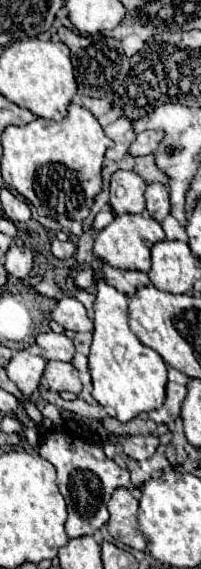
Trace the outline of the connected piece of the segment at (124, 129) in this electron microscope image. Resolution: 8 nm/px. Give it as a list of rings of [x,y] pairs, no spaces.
[[[119,117],[117,121],[113,121],[105,127],[105,135],[113,141],[113,147],[107,149],[105,157],[109,161],[121,161],[127,155],[127,149],[135,139],[135,131],[131,127],[131,121],[127,117]]]

